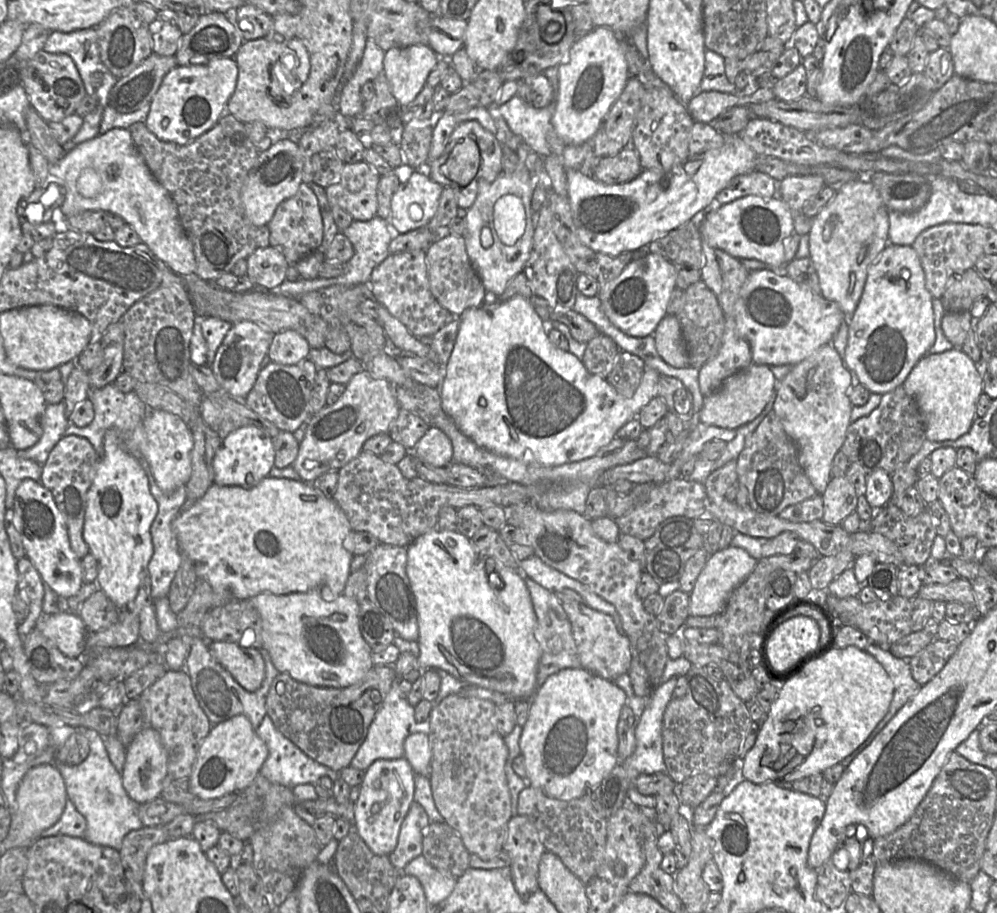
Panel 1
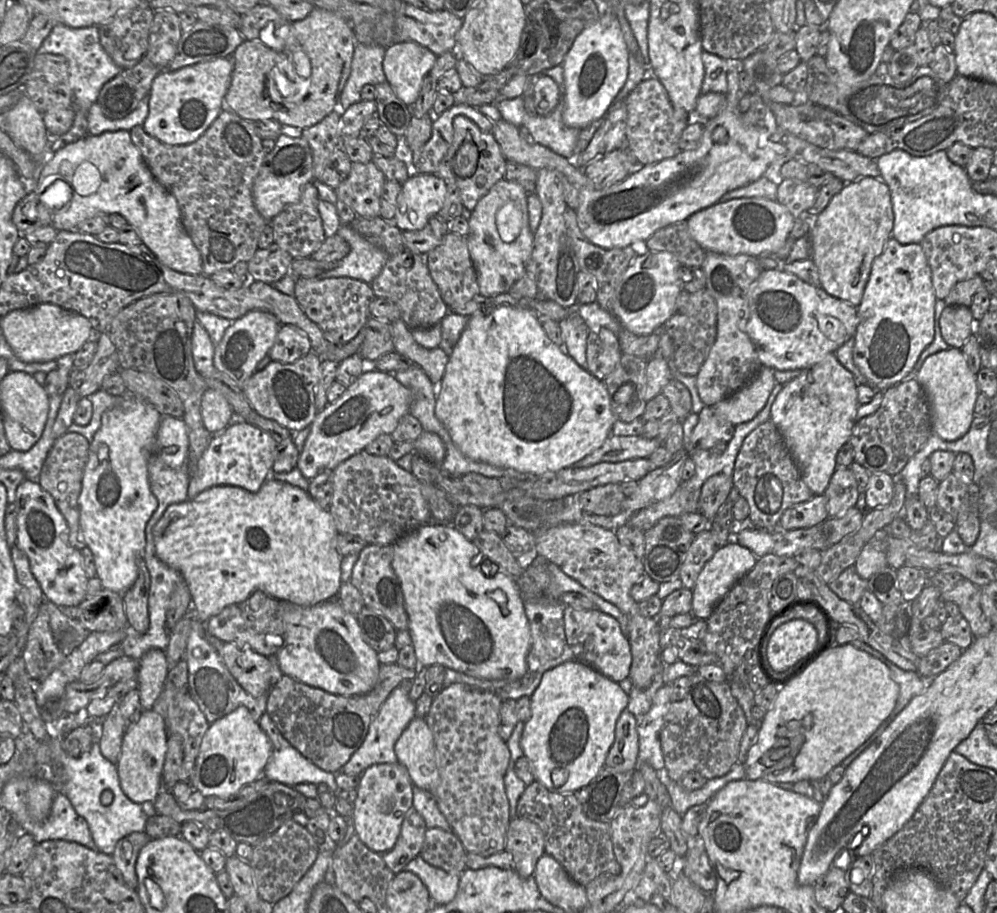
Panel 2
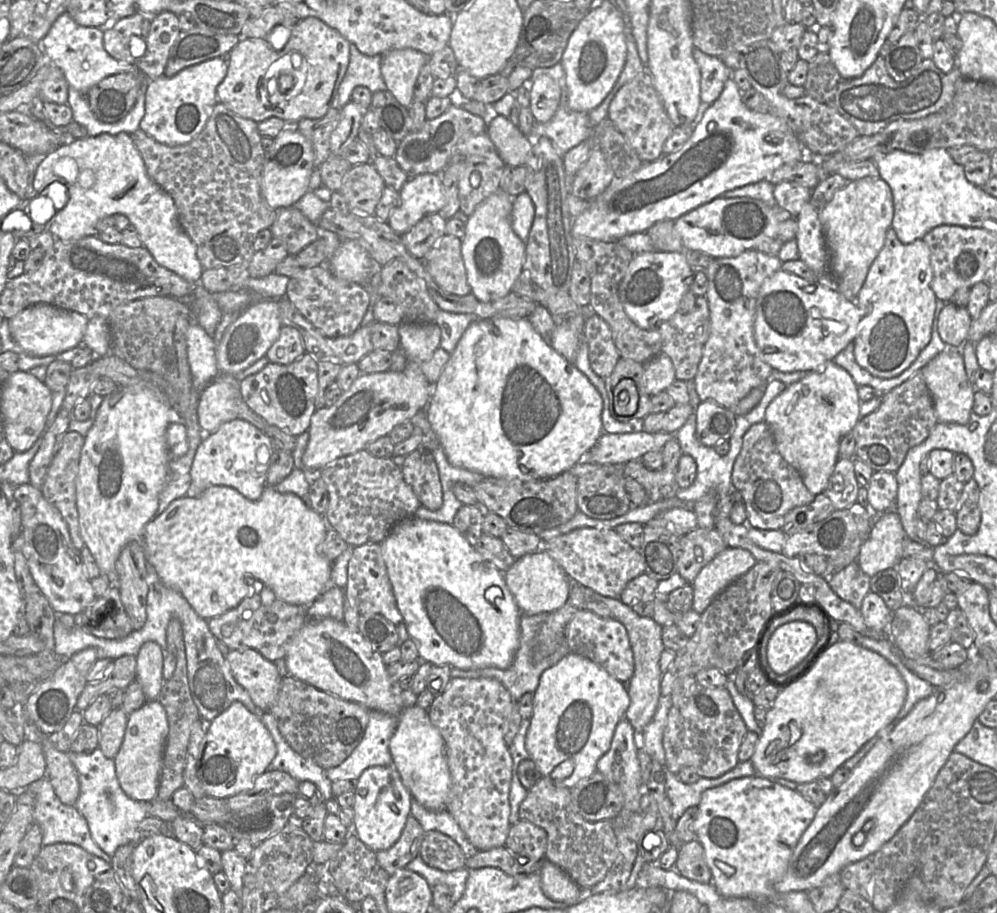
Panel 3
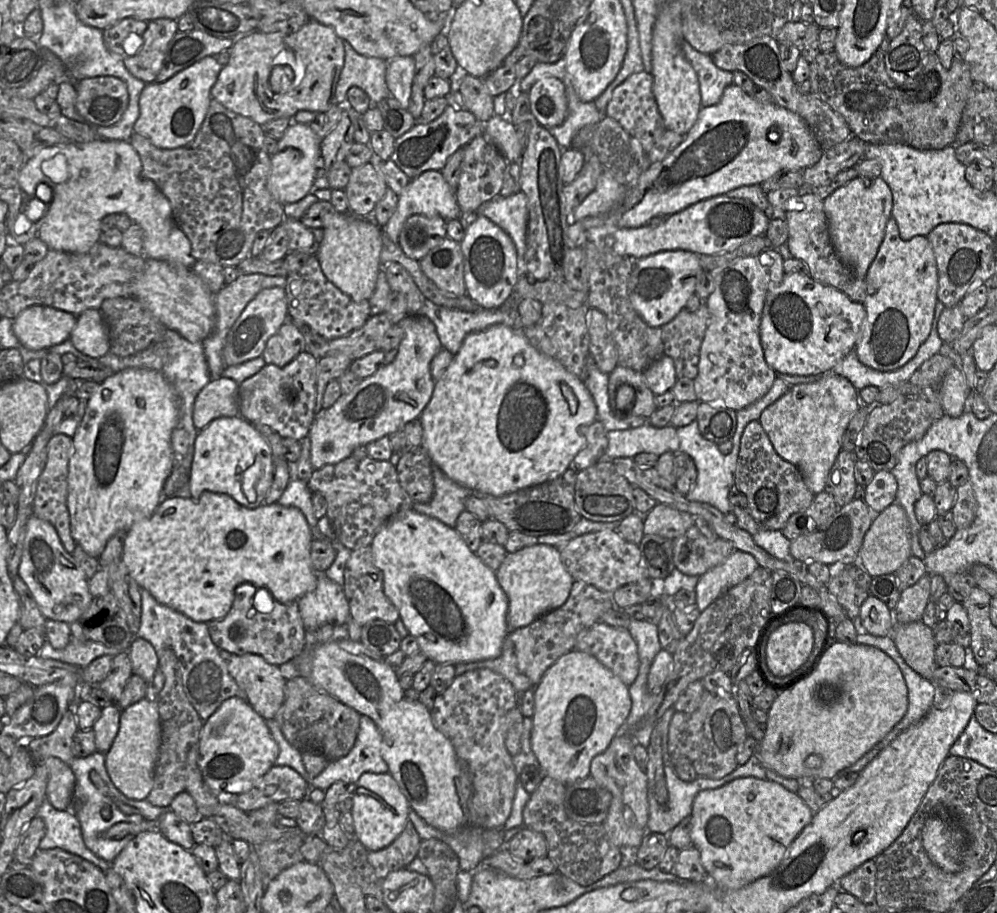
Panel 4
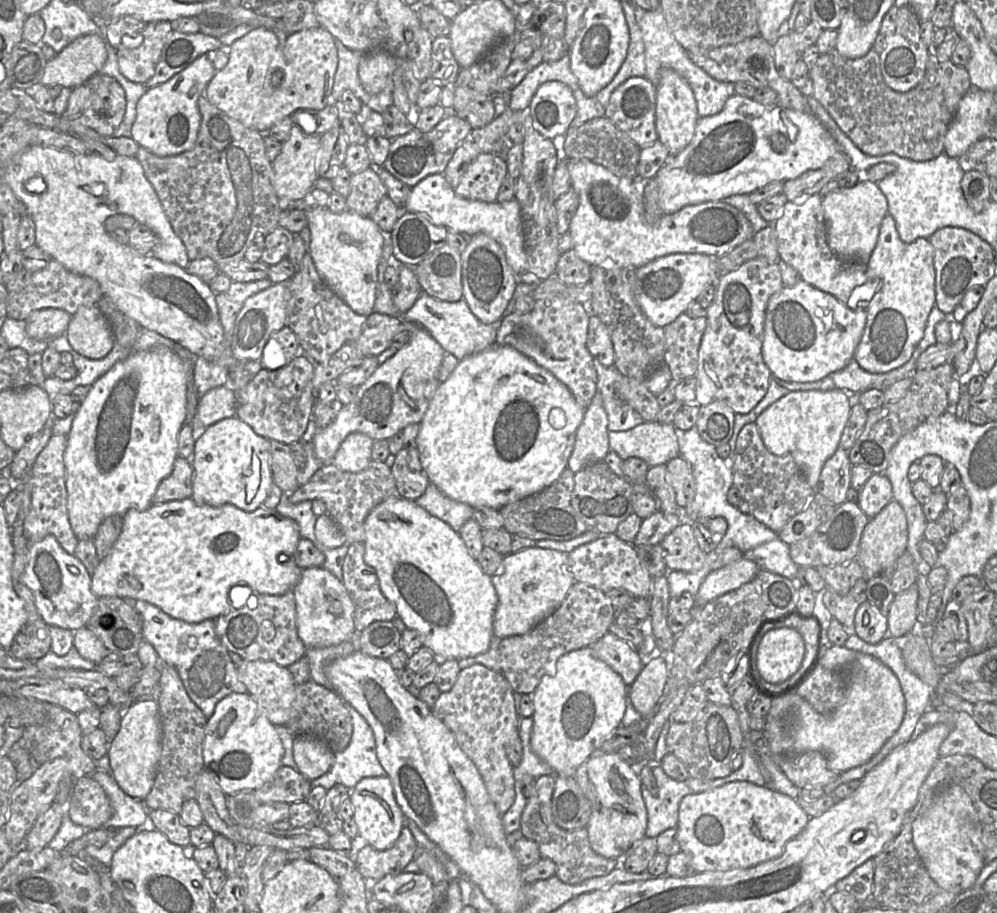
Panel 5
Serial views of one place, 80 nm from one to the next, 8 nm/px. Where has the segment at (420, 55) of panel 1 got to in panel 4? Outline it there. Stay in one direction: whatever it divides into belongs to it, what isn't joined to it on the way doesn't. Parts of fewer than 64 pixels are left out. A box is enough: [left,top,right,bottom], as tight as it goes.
[386,56,415,110]

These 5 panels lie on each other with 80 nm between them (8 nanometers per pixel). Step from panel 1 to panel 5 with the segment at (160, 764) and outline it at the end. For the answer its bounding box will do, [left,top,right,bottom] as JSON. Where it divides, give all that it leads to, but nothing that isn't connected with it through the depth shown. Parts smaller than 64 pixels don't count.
[110,699,161,800]

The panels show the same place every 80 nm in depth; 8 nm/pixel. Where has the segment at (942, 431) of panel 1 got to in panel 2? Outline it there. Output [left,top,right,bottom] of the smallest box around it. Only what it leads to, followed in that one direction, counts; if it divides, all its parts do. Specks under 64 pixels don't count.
[915,348,980,441]

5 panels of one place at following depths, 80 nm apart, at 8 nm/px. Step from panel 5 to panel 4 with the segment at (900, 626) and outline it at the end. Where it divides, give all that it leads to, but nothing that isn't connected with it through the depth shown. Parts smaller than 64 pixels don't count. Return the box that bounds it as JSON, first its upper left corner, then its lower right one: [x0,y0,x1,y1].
[893,574,931,624]

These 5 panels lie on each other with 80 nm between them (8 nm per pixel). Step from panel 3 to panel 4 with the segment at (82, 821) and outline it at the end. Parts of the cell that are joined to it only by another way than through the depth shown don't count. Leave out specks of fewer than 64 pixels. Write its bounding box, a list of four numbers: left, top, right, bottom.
[37,798,111,873]

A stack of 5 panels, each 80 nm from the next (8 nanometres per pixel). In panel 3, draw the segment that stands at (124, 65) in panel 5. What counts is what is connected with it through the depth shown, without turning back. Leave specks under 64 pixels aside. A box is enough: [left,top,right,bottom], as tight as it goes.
[136,11,179,79]

